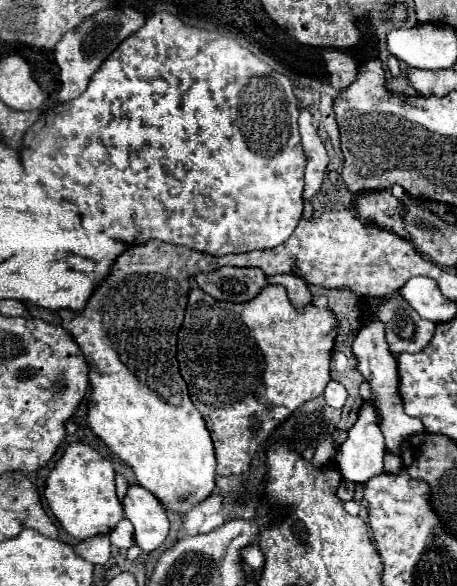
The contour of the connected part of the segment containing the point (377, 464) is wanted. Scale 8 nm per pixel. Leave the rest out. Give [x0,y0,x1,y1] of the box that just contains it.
[336,402,386,484]

